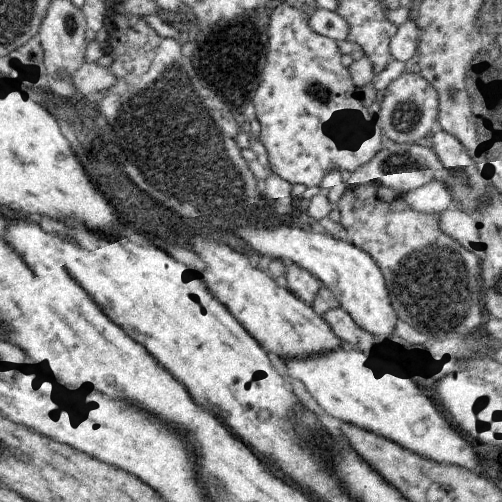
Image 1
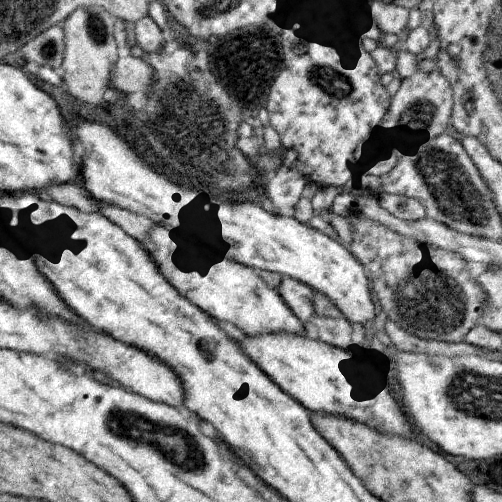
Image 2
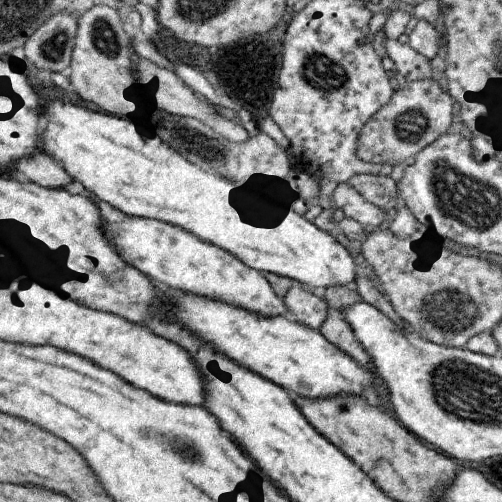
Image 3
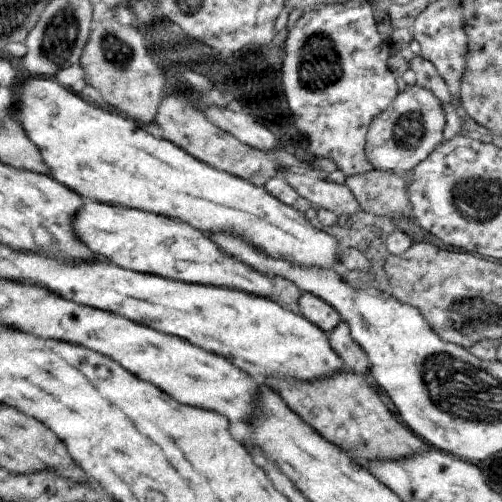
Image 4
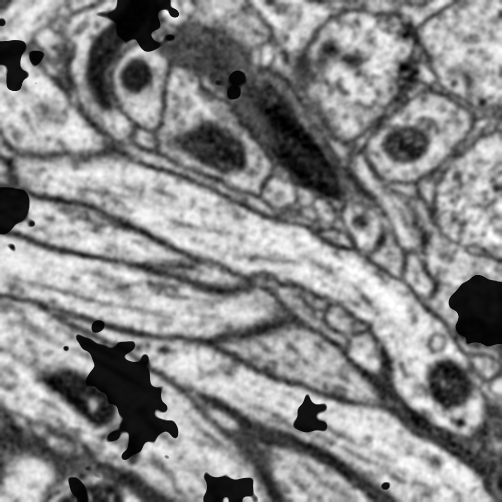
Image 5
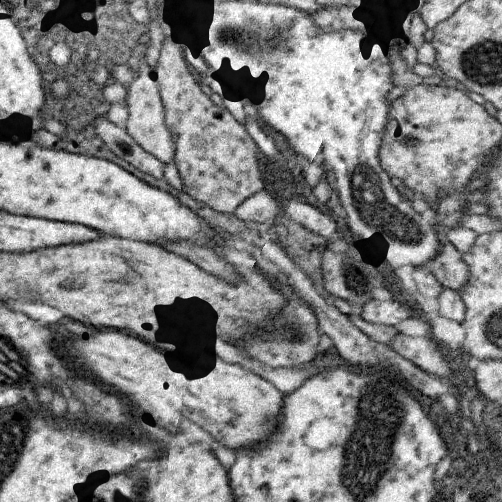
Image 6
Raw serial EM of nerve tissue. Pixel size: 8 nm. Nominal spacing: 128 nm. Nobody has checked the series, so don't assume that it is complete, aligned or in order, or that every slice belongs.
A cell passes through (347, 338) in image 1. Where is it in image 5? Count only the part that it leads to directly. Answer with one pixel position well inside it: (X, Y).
(361, 351)

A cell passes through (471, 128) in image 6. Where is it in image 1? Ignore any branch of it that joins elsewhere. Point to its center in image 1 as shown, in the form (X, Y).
(409, 108)

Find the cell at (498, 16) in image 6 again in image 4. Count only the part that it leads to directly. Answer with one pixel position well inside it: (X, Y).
(438, 30)

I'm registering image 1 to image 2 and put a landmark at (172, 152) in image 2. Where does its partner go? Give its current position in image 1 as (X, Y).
(157, 156)

